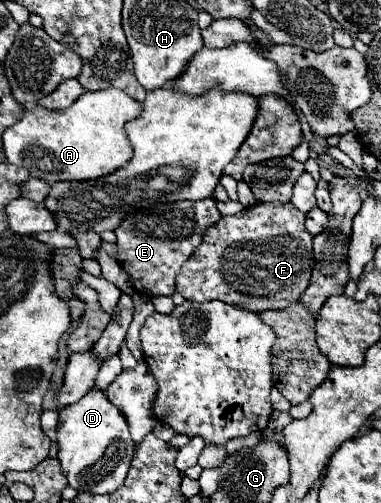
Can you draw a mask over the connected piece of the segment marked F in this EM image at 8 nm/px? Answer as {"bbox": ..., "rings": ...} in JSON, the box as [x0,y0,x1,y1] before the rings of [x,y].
{"bbox":[176,203,314,311],"rings":[[[256,203],[232,217],[220,217],[202,237],[198,251],[182,265],[176,277],[176,291],[188,301],[224,301],[250,311],[288,309],[288,305],[300,301],[300,295],[310,283],[310,271],[314,267],[312,235],[304,227],[306,213],[292,207],[292,203]]]}

